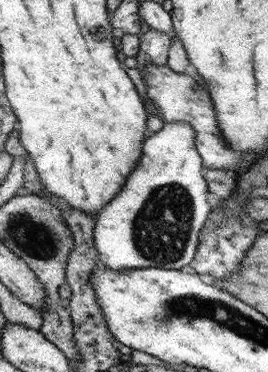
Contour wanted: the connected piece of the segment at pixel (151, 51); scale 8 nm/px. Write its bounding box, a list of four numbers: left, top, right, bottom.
[135,29,171,81]

